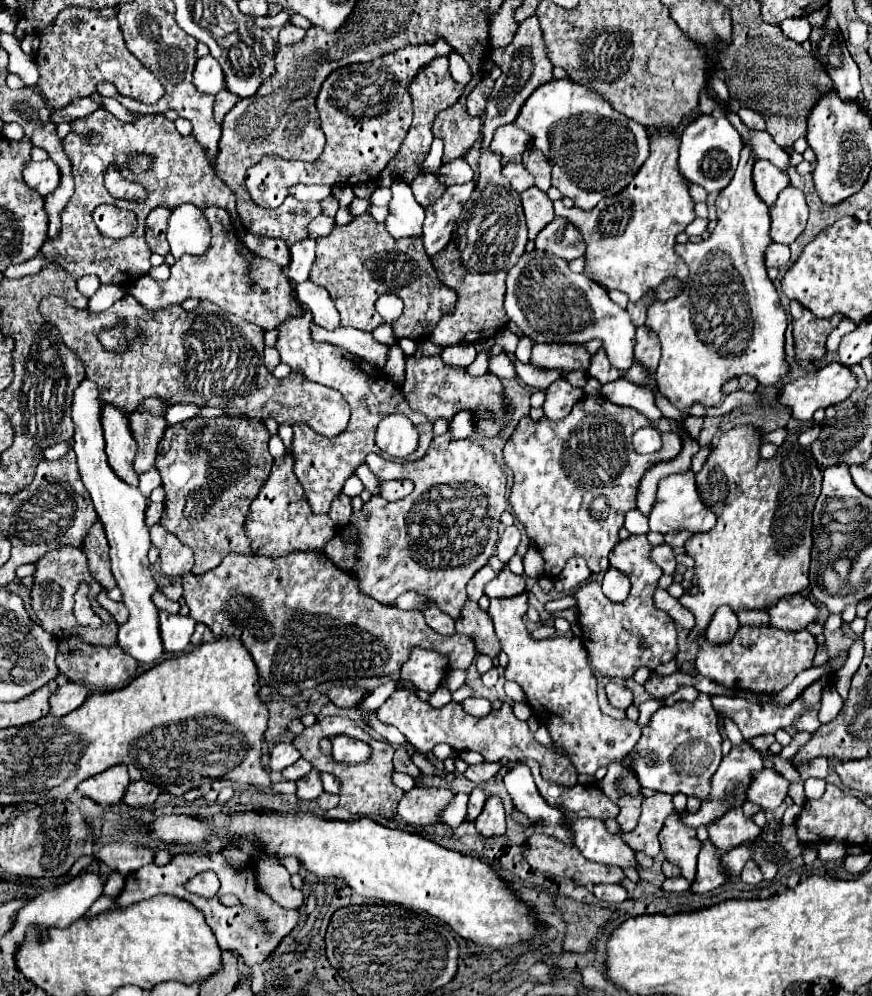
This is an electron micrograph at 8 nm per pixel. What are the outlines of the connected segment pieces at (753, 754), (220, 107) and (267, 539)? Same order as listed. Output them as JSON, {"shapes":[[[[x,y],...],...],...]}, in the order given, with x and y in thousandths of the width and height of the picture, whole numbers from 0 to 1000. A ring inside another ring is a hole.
{"shapes":[[[[857,743],[847,749],[841,749],[838,755],[827,763],[825,773],[818,779],[815,785],[815,803],[804,807],[804,813],[797,817],[783,815],[783,825],[788,825],[788,829],[799,831],[804,827],[811,827],[825,819],[829,819],[831,813],[843,811],[843,809],[852,809],[854,805],[854,795],[857,795],[857,785],[861,785],[861,773],[873,773],[875,771],[875,757],[870,753],[866,753]]],[[[253,90],[249,96],[247,96],[247,122],[256,122],[258,114],[269,106],[274,98],[269,98],[269,94],[260,92],[260,90]]],[[[334,452],[320,462],[315,462],[311,478],[283,516],[283,538],[288,540],[290,556],[297,558],[329,558],[343,552],[370,552],[373,546],[384,536],[384,524],[370,516],[364,518],[354,512],[347,498],[347,490],[336,474],[338,458]]]]}

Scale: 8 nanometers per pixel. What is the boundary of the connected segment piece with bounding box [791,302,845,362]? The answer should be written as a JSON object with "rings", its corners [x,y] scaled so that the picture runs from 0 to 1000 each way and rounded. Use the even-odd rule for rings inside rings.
{"rings":[[[907,303],[909,317],[909,335],[912,335],[912,361],[914,363],[932,363],[946,355],[946,341],[951,333],[969,319],[967,315],[958,315],[948,321],[935,319],[930,311],[919,307],[916,303]]]}

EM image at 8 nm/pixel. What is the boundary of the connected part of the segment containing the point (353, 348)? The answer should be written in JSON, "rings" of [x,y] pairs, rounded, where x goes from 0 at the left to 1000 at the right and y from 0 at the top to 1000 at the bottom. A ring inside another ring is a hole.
{"rings":[[[357,323],[357,339],[361,343],[377,343],[384,347],[391,347],[400,351],[403,355],[425,363],[430,369],[439,369],[444,363],[446,347],[432,343],[423,333],[414,333],[407,329],[386,329],[386,331],[373,331]]]}

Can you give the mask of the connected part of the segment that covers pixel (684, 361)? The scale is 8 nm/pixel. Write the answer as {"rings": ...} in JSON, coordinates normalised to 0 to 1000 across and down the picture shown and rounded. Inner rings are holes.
{"rings":[[[853,147],[852,154],[849,155],[849,161],[843,175],[834,189],[830,189],[822,199],[822,217],[825,217],[825,223],[822,223],[822,229],[815,233],[815,237],[811,240],[804,241],[804,243],[786,243],[786,245],[774,245],[774,253],[786,261],[786,265],[790,267],[790,279],[788,279],[788,287],[783,291],[781,297],[772,299],[772,301],[765,301],[765,303],[753,302],[751,300],[750,291],[744,291],[739,299],[743,303],[751,303],[747,305],[744,313],[742,313],[742,327],[749,329],[756,337],[756,343],[758,343],[758,361],[756,361],[756,369],[753,369],[753,384],[756,384],[756,394],[769,404],[774,406],[776,410],[788,410],[797,404],[804,404],[808,408],[822,408],[827,404],[827,390],[829,386],[836,382],[836,380],[845,380],[845,378],[852,378],[852,376],[859,376],[859,378],[866,378],[870,382],[870,386],[875,388],[884,388],[884,386],[891,386],[896,384],[896,380],[900,378],[903,373],[903,365],[900,365],[900,331],[903,331],[903,317],[900,317],[900,311],[898,307],[893,305],[893,295],[886,287],[886,283],[882,281],[880,277],[880,271],[875,267],[875,251],[884,245],[884,239],[882,239],[882,207],[868,197],[866,193],[866,187],[862,180],[862,170],[867,160],[861,155],[859,148]]]}

